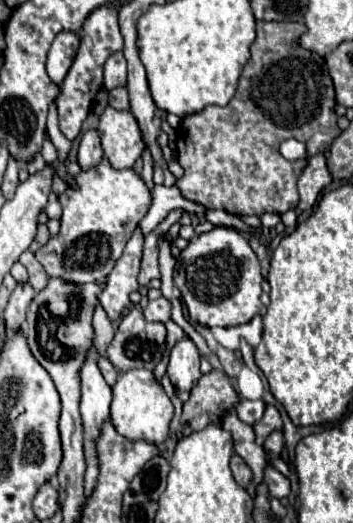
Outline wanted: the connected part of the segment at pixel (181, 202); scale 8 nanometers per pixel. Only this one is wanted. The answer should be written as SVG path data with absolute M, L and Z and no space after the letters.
M155 185L151 209L149 209L149 213L143 217L143 221L139 223L141 233L143 233L143 235L149 235L151 231L155 231L155 227L157 227L157 225L167 217L167 213L173 211L173 209L185 209L185 211L197 213L199 217L205 215L205 207L199 205L199 203L187 201L187 199L179 193L179 189L177 189L175 185L173 185L173 187Z

